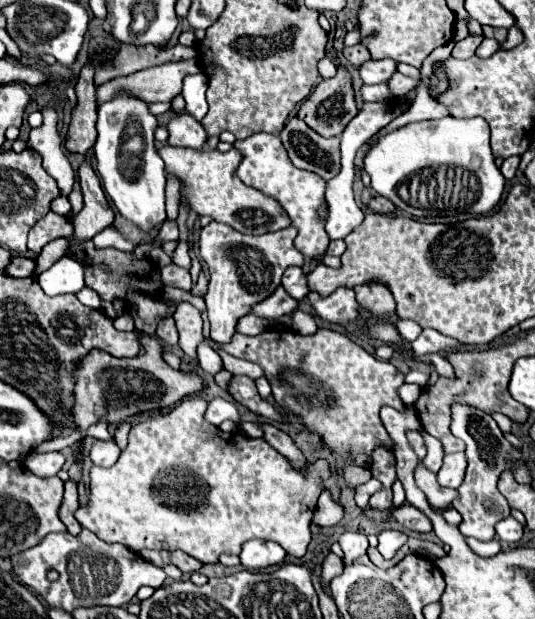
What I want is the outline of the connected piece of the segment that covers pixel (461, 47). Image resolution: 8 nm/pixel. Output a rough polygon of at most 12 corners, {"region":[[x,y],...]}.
{"region":[[471,34],[453,48],[455,58],[471,58],[483,34]]}

